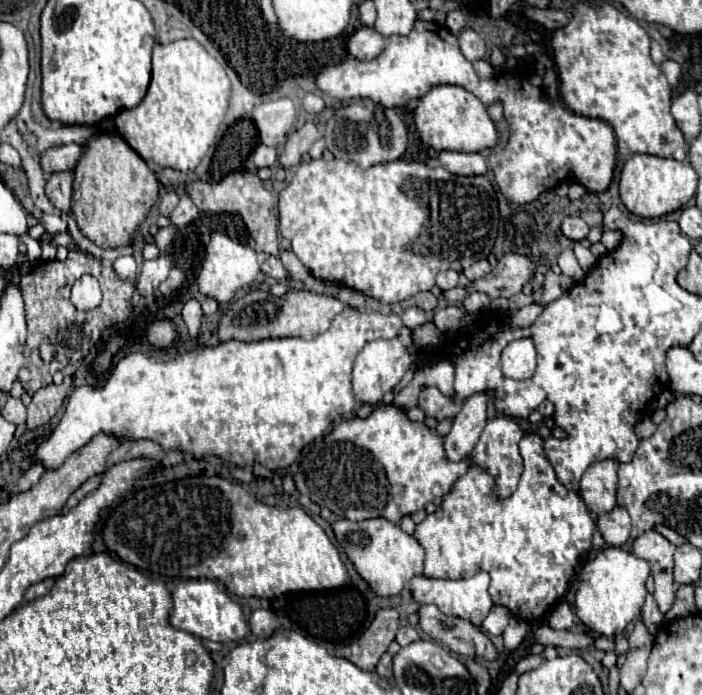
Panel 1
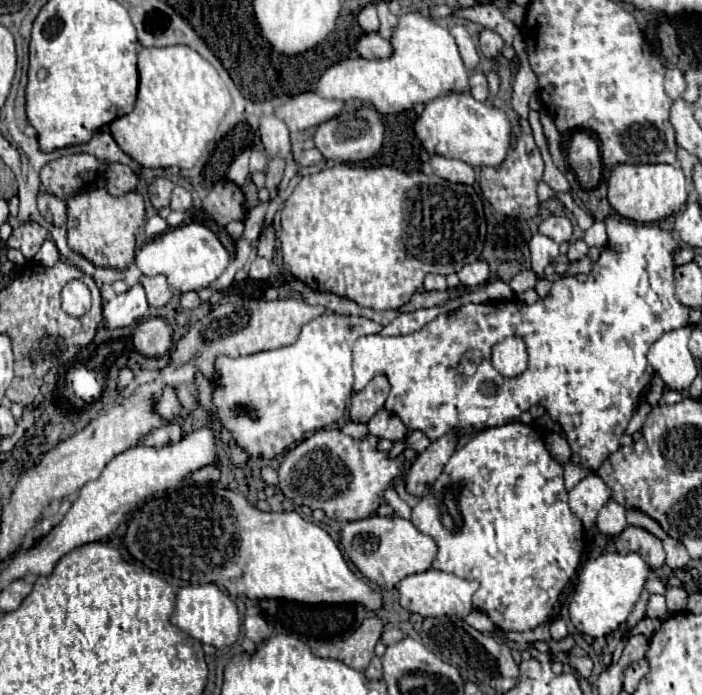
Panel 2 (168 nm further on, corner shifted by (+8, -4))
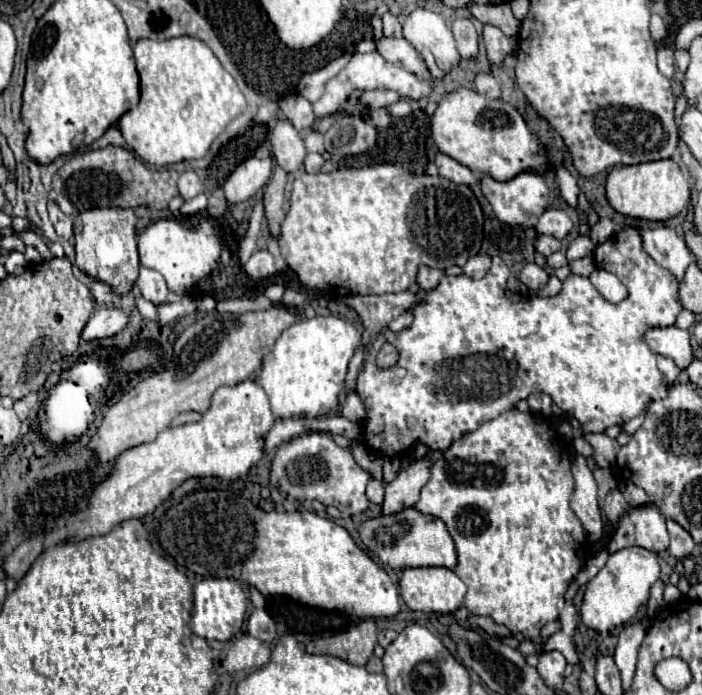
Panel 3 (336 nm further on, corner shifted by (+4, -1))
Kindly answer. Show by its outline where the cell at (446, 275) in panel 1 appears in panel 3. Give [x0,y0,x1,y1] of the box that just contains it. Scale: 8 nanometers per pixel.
[416,266,442,292]

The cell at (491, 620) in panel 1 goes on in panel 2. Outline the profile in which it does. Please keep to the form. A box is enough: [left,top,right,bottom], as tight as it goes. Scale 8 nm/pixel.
[464,611,496,633]

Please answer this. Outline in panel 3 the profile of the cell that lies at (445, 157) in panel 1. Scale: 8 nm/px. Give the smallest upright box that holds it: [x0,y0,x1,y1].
[436,152,476,186]

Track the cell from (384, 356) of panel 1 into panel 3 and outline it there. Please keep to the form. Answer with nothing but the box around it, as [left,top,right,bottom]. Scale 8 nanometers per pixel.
[356,228,682,456]

